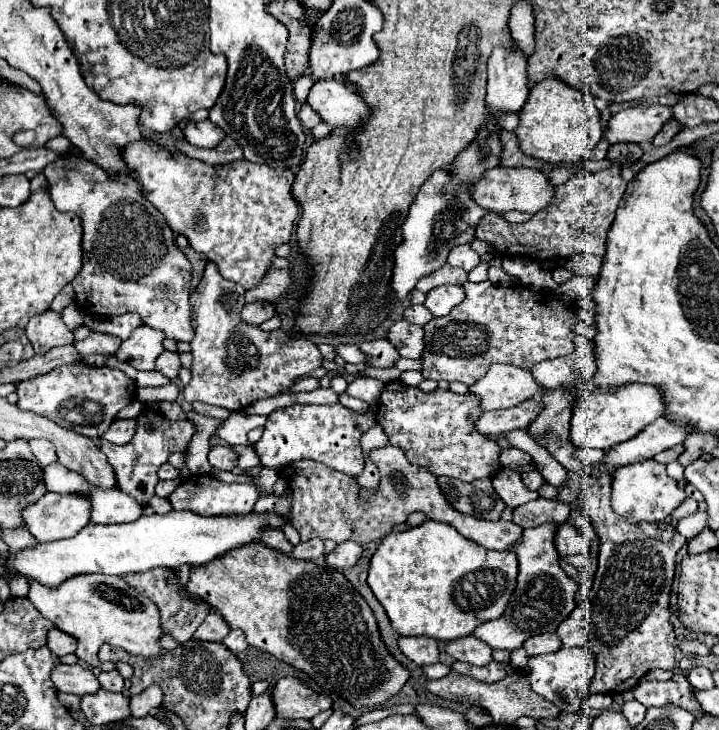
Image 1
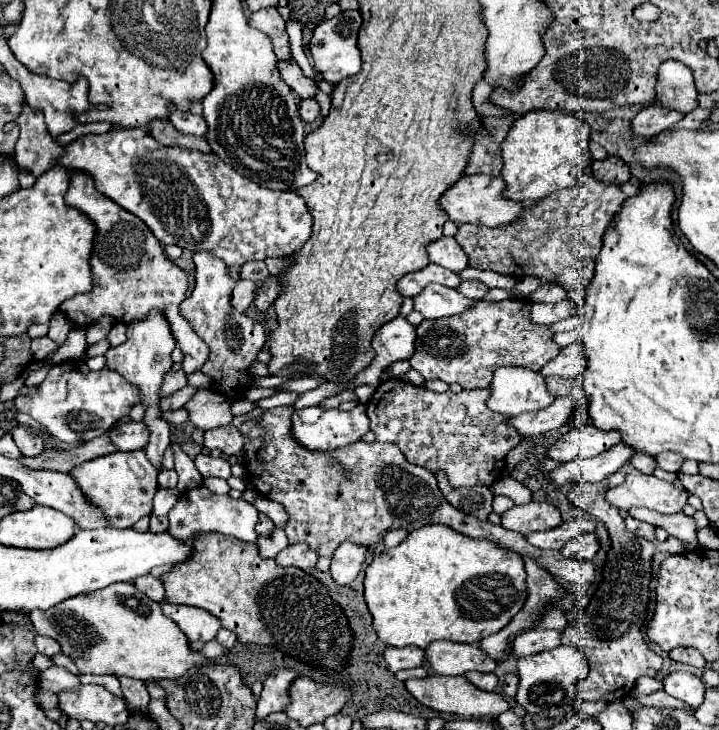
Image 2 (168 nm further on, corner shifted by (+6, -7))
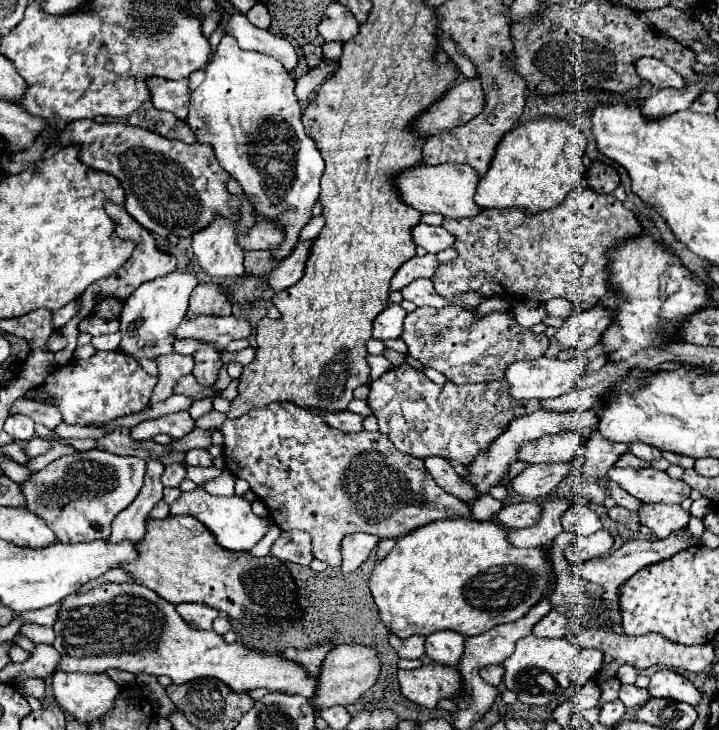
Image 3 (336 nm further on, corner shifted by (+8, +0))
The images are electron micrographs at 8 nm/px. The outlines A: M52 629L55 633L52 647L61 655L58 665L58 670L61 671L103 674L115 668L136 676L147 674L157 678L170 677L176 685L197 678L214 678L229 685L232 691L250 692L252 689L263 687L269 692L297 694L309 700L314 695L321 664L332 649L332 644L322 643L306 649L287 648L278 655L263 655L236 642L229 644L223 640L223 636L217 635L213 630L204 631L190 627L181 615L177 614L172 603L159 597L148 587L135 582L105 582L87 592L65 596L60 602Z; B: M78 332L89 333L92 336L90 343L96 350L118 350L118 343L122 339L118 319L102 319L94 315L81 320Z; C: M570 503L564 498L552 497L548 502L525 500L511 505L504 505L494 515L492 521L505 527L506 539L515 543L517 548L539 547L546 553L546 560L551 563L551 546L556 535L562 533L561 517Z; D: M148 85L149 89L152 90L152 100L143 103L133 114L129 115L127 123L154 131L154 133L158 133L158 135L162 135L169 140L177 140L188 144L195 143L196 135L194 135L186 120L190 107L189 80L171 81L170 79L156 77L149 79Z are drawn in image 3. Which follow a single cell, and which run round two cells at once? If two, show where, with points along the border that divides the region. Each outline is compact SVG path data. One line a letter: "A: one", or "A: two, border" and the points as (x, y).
A: two, border (281, 654), (289, 661), (296, 662), (308, 676), (315, 678)
B: two, border (119, 332), (105, 334), (92, 336)
C: two, border (541, 503), (540, 517), (534, 523), (529, 526), (508, 528), (506, 530)
D: two, border (151, 100), (157, 108), (170, 111), (178, 118), (186, 120)

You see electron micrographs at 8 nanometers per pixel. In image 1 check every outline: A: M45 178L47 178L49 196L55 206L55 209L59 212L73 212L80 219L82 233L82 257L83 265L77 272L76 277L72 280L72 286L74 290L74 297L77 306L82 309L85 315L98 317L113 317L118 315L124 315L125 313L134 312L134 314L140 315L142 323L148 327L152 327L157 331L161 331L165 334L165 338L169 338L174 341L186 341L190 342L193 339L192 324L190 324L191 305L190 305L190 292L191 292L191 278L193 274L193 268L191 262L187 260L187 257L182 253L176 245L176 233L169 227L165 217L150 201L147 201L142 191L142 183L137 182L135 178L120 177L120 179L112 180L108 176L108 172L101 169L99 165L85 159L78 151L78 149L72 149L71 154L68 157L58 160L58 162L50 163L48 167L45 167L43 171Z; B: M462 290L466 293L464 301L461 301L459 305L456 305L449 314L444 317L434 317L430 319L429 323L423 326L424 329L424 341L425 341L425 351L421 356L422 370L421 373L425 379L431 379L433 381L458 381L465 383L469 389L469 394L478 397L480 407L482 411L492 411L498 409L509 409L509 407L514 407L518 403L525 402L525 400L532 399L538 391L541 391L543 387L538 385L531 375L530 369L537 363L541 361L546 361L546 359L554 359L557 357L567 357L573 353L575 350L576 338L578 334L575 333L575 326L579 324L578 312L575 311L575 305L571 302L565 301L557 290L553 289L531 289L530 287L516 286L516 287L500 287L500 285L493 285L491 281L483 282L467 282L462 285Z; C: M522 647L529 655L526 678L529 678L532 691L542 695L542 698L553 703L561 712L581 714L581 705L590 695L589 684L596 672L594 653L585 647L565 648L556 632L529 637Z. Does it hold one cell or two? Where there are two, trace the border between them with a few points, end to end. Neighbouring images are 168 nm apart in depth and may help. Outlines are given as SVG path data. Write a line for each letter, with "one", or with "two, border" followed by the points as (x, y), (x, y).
A: one
B: two, border (529, 370), (505, 362), (496, 362), (491, 364), (486, 372), (468, 387)
C: two, border (562, 647), (552, 652), (529, 657)

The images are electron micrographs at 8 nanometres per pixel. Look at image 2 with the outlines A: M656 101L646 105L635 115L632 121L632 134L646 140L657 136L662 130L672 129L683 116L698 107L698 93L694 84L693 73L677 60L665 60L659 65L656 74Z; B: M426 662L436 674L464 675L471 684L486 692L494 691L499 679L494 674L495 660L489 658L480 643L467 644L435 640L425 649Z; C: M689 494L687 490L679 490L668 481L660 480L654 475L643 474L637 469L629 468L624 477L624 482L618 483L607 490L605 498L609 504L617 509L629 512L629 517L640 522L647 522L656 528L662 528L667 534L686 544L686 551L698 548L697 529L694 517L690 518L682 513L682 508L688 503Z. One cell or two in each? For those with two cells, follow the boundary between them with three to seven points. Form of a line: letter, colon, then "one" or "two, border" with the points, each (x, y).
A: two, border (656, 101), (668, 108), (677, 109), (683, 115)
B: two, border (492, 672), (470, 670), (463, 674)
C: two, border (627, 510), (634, 506), (643, 506), (665, 514), (681, 512)

